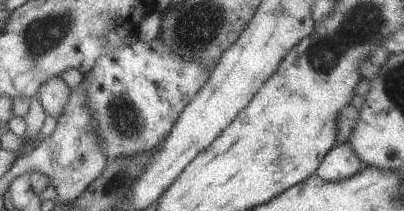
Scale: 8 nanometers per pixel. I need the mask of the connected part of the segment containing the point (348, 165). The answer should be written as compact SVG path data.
M348 142L336 143L320 160L315 174L327 182L337 182L357 173L362 167Z

